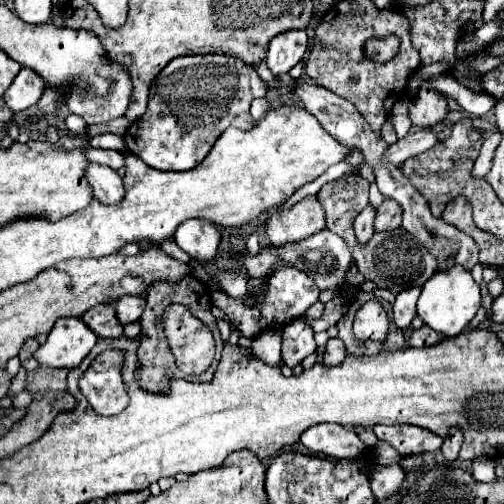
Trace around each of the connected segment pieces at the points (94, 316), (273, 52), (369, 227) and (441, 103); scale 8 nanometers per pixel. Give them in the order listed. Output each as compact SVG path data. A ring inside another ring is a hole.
M96 305L84 313L84 323L88 325L98 337L120 337L124 327L116 319L116 307L110 305Z
M286 31L284 35L276 35L268 47L266 65L274 75L288 73L296 63L302 61L308 49L306 31Z
M368 205L362 213L358 213L358 217L356 217L356 239L360 243L366 243L374 235L374 217L376 217L376 209L372 205Z
M424 81L422 87L418 89L418 95L412 99L408 107L410 121L416 127L432 127L434 123L442 121L446 113L448 113L448 105L442 93L438 93L428 81Z

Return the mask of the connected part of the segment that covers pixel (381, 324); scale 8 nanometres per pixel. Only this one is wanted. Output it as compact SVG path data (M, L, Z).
M366 301L354 317L354 333L360 339L374 339L374 341L384 341L386 339L386 325L388 317L386 311L382 309L380 301Z

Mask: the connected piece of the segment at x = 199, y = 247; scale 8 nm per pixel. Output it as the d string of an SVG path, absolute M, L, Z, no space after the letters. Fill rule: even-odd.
M188 219L184 221L176 235L174 235L178 247L186 251L194 261L200 265L214 263L218 255L218 243L220 233L214 223L206 223L204 219Z

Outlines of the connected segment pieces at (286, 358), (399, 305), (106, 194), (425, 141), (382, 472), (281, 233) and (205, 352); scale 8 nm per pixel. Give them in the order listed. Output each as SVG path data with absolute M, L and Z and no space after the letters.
M296 319L296 323L290 323L284 329L284 337L282 337L282 361L288 367L292 367L292 369L298 367L314 351L316 351L314 331L312 331L312 327L306 321Z
M412 287L408 291L400 291L394 301L394 323L398 327L408 327L410 321L416 317L416 301L418 301L420 289Z
M88 163L84 177L90 183L94 195L104 205L116 205L122 201L124 187L122 187L122 177L118 171L112 171L110 167L104 167L98 163Z
M420 129L414 133L408 133L404 139L396 141L386 151L386 161L392 165L402 165L406 159L416 157L428 149L432 149L438 143L436 133L432 129Z
M374 465L370 481L372 481L372 493L376 501L384 501L396 495L402 489L404 479L406 479L406 473L398 465L390 465L390 467Z
M304 197L294 203L288 211L278 209L266 221L266 235L272 245L282 245L288 241L300 241L314 235L326 227L324 209L316 197Z
M180 304L168 306L164 311L164 331L176 357L176 365L186 375L200 375L210 367L214 359L212 333L192 317L186 307Z

